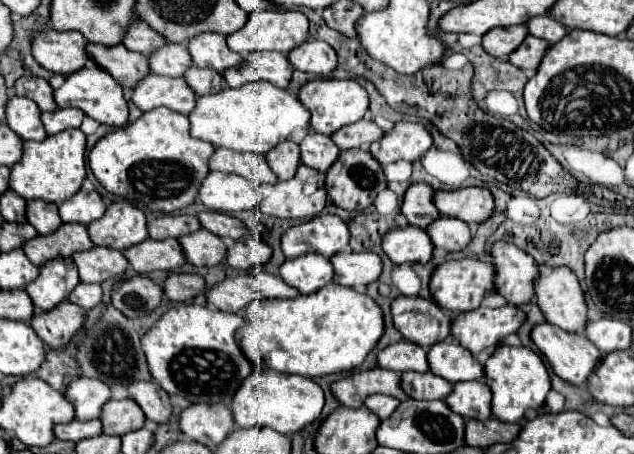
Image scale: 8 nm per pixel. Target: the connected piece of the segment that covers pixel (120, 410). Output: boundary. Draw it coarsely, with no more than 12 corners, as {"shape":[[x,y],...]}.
{"shape":[[132,399],[106,401],[102,433],[124,435],[144,427]]}

